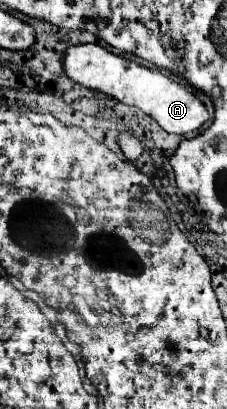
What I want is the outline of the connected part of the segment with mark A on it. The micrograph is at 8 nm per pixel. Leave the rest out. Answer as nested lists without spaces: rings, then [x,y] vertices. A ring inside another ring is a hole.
[[[100,44],[70,46],[64,54],[64,70],[66,70],[68,78],[82,84],[84,88],[104,92],[104,94],[120,100],[122,104],[140,108],[144,114],[152,116],[166,132],[172,132],[172,134],[194,132],[208,120],[208,112],[206,112],[204,104],[198,100],[194,90],[190,90],[188,86],[176,82],[174,78],[170,78],[158,70],[150,70],[136,62],[124,60],[124,58],[108,52]]]

